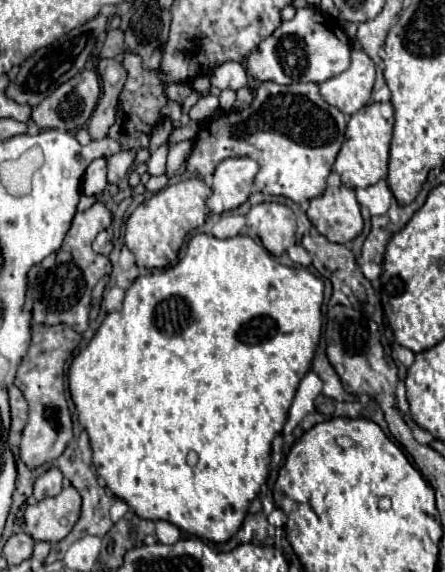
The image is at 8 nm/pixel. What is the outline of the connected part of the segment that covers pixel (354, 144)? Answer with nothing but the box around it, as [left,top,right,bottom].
[334,103,394,189]

